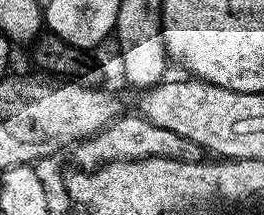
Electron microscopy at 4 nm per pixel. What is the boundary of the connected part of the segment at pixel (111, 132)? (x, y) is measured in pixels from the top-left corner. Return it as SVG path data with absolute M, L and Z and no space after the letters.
M136 113L118 116L111 125L99 133L91 135L72 147L73 158L82 171L96 172L111 162L130 162L131 160L147 160L148 158L174 158L184 162L202 161L203 151L191 140L183 136L175 136L175 132L167 132L167 128L159 128Z

